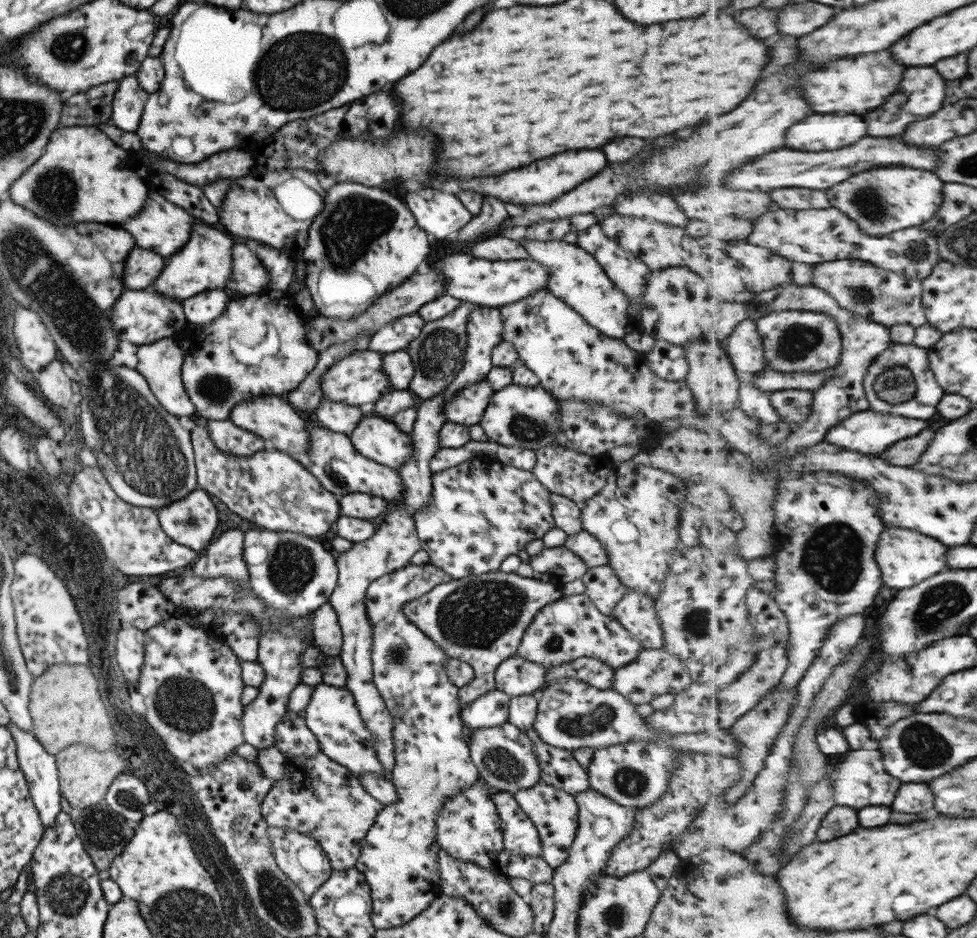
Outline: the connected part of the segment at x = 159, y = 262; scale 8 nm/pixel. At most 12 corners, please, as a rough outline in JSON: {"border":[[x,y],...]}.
{"border":[[134,248],[124,286],[144,290],[160,276],[164,258]]}

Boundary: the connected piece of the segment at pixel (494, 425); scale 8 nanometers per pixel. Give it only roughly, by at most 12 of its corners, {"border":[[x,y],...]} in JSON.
{"border":[[540,385],[495,391],[479,422],[490,441],[553,444],[558,399]]}

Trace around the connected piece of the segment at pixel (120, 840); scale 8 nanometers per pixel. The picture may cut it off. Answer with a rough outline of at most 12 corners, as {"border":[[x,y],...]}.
{"border":[[104,802],[73,820],[98,871],[107,870],[134,830]]}

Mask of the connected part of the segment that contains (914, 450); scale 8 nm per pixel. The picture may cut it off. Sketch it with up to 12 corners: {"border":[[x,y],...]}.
{"border":[[930,428],[918,438],[878,454],[898,466],[918,464],[930,449],[938,430]]}

